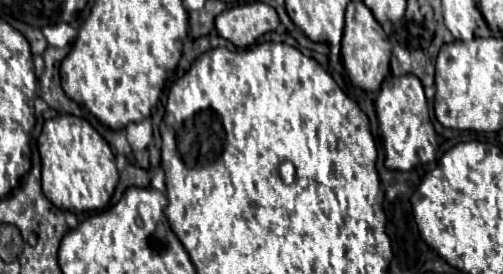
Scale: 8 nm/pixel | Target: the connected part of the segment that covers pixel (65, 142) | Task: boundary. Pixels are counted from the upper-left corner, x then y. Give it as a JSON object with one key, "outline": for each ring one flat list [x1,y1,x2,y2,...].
{"outline":[[62,114,48,120,38,138,38,150,42,158,42,190,56,208,78,214,108,206,118,184,114,154,84,118]]}

